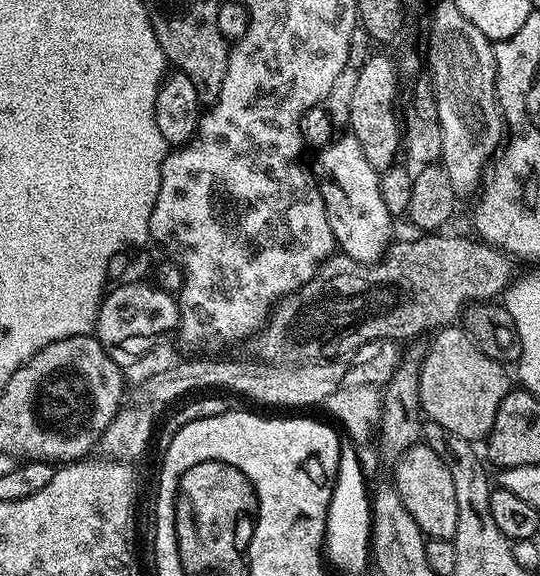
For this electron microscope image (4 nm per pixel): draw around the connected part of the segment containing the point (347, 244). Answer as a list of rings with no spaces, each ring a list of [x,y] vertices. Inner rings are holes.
[[[351,133],[337,134],[331,142],[315,152],[316,184],[320,186],[326,217],[330,221],[336,247],[359,263],[373,263],[380,259],[393,242],[394,216],[382,202],[380,172],[366,161],[358,137]]]

